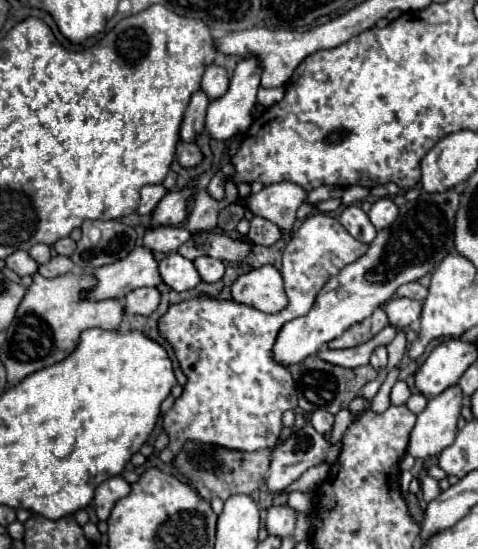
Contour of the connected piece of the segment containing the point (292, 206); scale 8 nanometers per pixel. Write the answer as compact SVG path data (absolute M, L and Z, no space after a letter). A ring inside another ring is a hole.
M278 182L264 186L258 194L246 198L236 198L234 204L250 210L254 216L262 216L278 224L284 232L292 230L296 220L296 210L304 204L306 190L294 182Z

